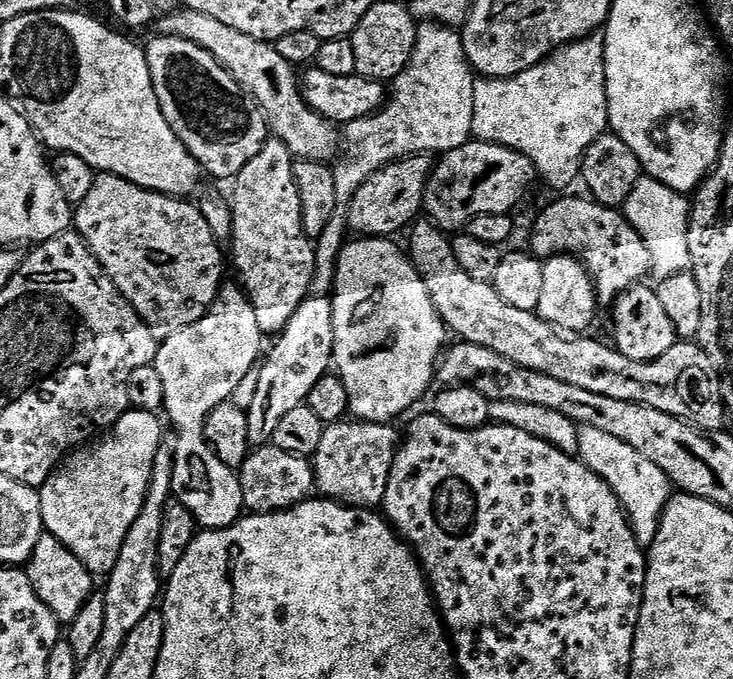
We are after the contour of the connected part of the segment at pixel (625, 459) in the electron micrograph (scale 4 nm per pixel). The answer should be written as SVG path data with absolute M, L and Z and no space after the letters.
M594 426L577 427L574 438L575 455L595 476L602 478L610 486L610 490L614 490L618 502L628 516L634 538L640 543L641 548L645 550L651 548L658 534L664 508L674 495L674 485L670 477L662 474L662 470L654 466L650 458L638 454L634 446L626 446L626 442L621 442L618 438L595 429Z

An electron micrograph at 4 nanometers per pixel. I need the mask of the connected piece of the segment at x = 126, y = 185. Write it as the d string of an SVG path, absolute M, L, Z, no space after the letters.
M100 174L97 175L94 186L90 189L90 194L86 194L86 198L82 198L82 202L75 205L74 208L75 231L86 241L88 249L92 251L94 258L98 258L98 262L104 267L106 274L114 282L114 286L118 286L118 290L126 298L126 302L130 302L130 306L134 306L134 310L143 318L146 326L150 326L150 330L156 335L157 341L160 342L170 338L172 334L176 334L184 327L188 327L202 319L215 302L220 293L221 285L226 280L226 277L224 277L226 256L225 253L224 256L220 253L221 241L217 240L215 234L210 230L210 222L206 222L206 218L200 213L199 207L195 203L188 203L192 202L179 196L167 196L161 192L151 192L142 186L124 180L121 176Z

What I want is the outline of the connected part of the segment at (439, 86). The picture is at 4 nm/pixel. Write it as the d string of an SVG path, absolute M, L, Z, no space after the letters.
M421 23L416 30L414 54L391 85L384 107L373 116L343 125L342 140L346 145L344 161L342 156L334 168L338 202L334 218L330 218L330 226L326 226L326 230L322 230L322 234L314 241L316 261L312 292L315 295L329 295L336 283L336 263L344 249L345 236L348 235L348 203L354 198L358 186L370 178L370 174L405 156L443 154L458 150L458 146L473 139L476 82L477 77L466 58L463 35L450 26Z

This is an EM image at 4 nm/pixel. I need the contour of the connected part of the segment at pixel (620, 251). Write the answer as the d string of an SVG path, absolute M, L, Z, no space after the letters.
M564 194L561 200L556 200L553 204L548 204L540 212L540 217L536 220L536 225L532 228L532 245L530 251L532 255L541 258L551 256L569 256L579 257L580 251L584 251L582 255L582 263L588 269L588 273L595 285L597 297L601 301L615 301L617 296L628 291L629 288L641 283L645 279L646 273L649 271L648 251L644 245L644 239L632 229L632 224L623 211L615 208L607 208L601 204L597 204L591 198L580 196L568 196L572 194Z

